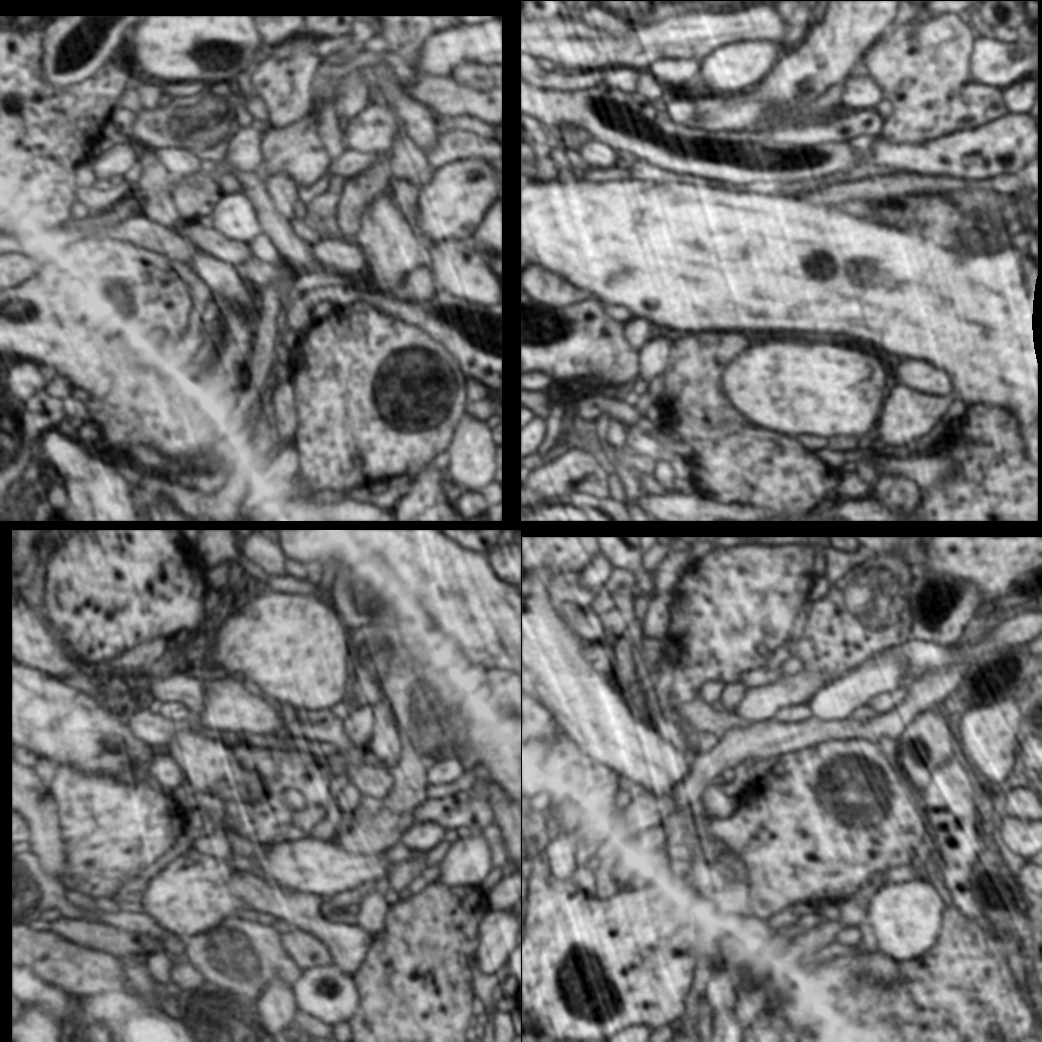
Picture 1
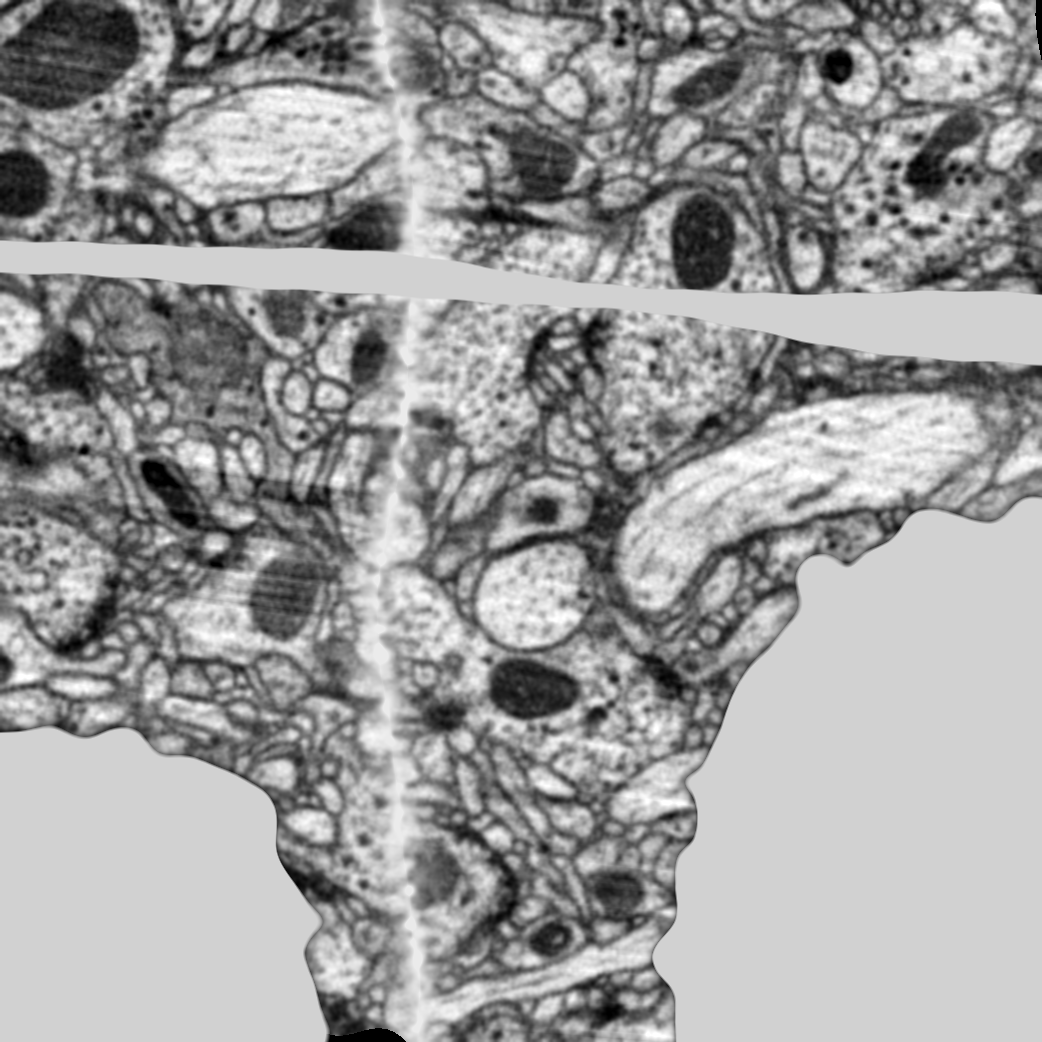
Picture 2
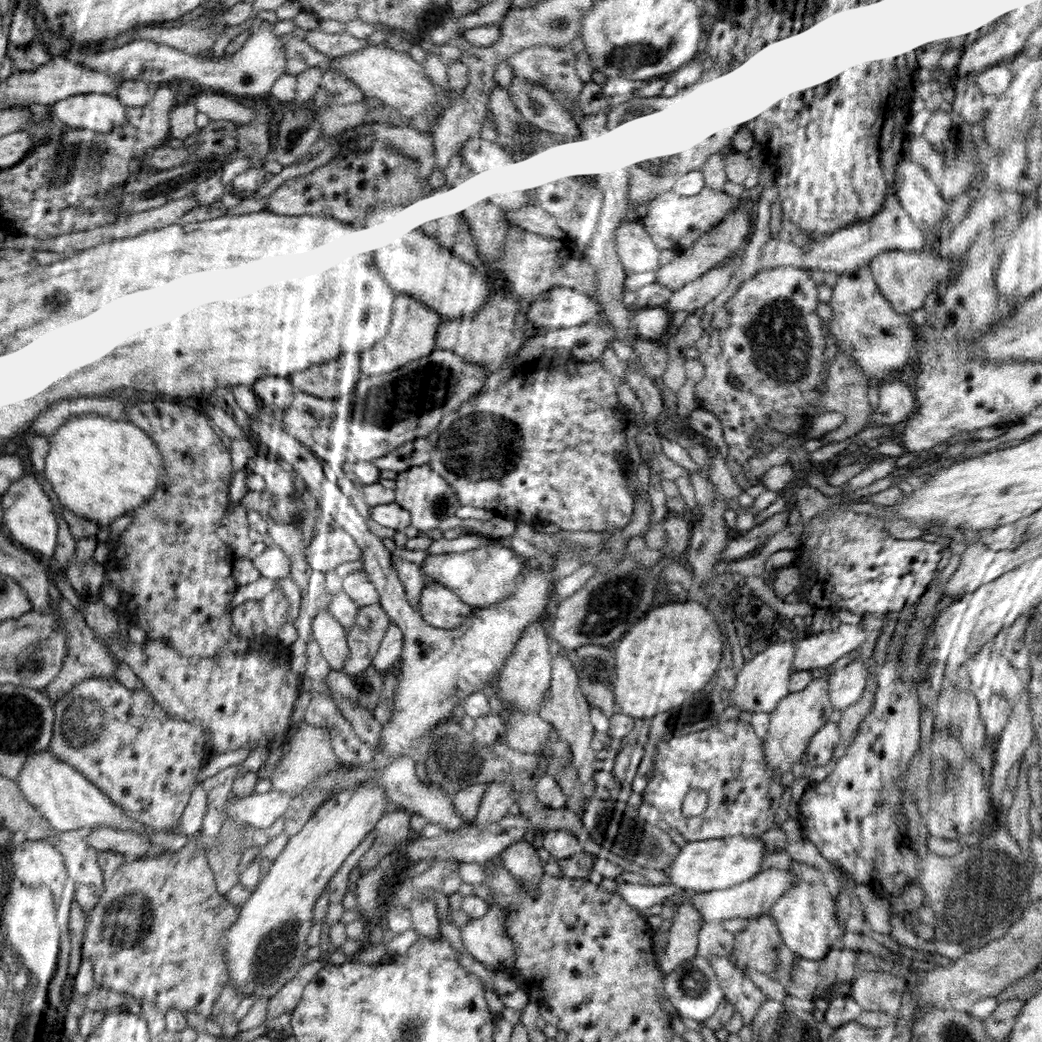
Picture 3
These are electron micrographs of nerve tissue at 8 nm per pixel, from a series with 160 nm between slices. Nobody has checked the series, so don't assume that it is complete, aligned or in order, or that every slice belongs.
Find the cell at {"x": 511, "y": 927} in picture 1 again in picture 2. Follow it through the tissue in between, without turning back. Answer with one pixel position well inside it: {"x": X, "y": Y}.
{"x": 316, "y": 827}

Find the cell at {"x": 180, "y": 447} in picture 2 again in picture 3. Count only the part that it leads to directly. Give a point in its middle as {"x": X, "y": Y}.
{"x": 332, "y": 637}

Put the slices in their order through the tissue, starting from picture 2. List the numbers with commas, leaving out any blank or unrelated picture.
2, 3, 1

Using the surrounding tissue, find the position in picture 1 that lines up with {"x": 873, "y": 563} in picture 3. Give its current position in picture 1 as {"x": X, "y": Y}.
{"x": 108, "y": 596}

